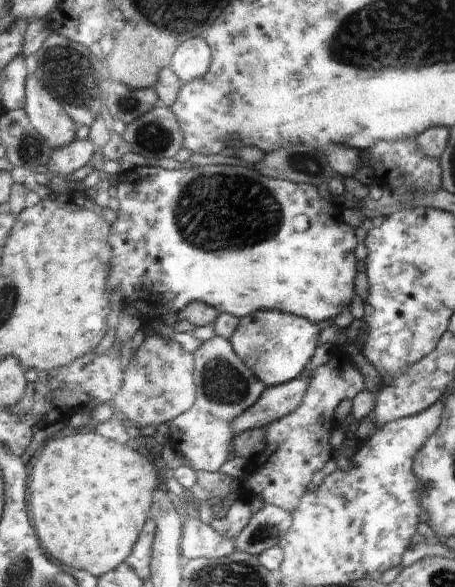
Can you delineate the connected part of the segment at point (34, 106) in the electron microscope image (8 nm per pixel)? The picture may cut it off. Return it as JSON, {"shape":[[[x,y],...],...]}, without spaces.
{"shape":[[[34,73],[25,81],[24,99],[23,109],[30,125],[48,141],[53,150],[73,143],[77,130],[75,123]]]}

